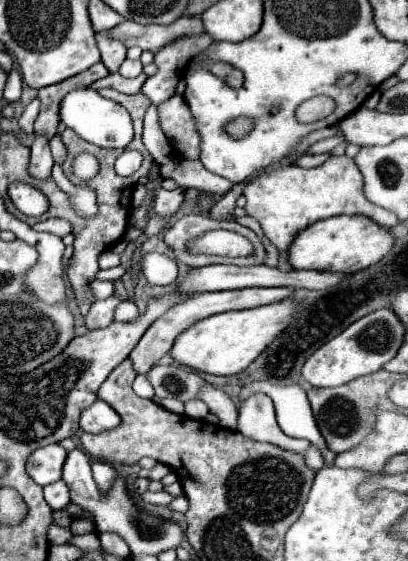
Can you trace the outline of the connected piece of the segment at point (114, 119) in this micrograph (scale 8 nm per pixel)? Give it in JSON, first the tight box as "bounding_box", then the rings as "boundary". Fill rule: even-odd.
{"bounding_box":[59,88,133,148],"boundary":[[[91,88],[69,92],[61,102],[59,116],[67,128],[73,128],[83,140],[95,146],[101,146],[101,148],[125,148],[133,138],[133,126],[131,126],[129,112],[121,104],[99,96]]]}

